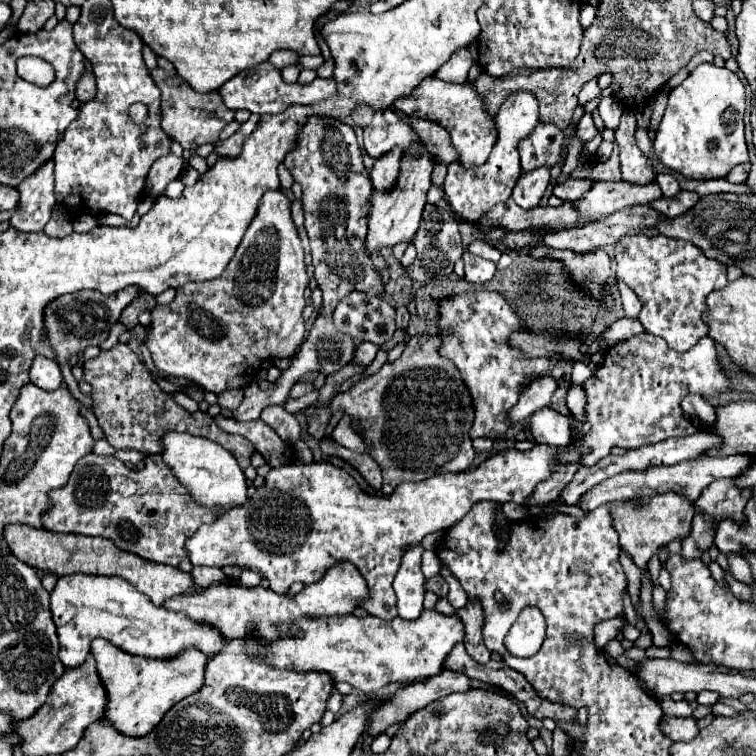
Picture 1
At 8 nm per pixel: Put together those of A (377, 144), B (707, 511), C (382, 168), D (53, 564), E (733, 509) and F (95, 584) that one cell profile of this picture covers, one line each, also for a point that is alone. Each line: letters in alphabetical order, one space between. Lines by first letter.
A
B E
C
D
F

